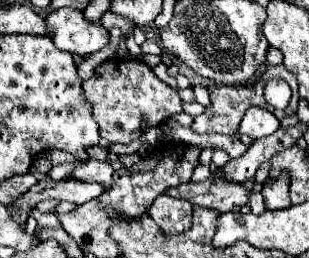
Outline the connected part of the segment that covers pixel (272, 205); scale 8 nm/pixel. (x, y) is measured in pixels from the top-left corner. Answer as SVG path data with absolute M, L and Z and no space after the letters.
M282 174L276 180L264 182L262 194L266 198L266 208L268 210L284 210L284 208L292 206L290 198L288 198L288 184L290 184L290 180L288 180L286 174Z

